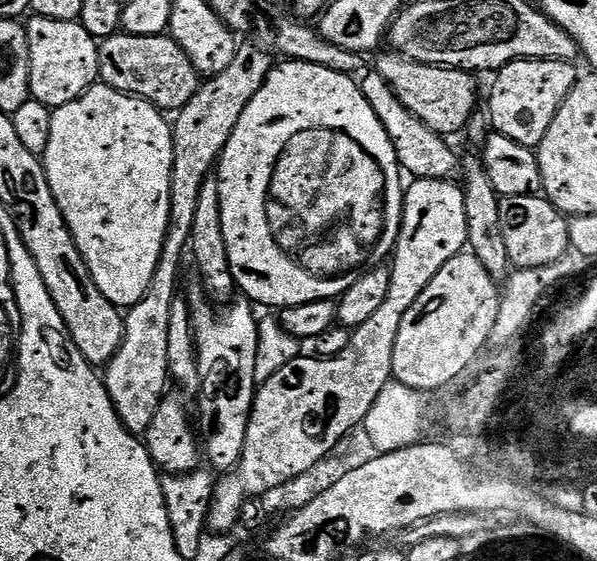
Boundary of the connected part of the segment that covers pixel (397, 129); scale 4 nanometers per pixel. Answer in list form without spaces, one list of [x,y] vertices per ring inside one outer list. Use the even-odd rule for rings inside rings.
[[[334,50],[337,69],[342,73],[350,75],[360,92],[372,104],[372,112],[384,124],[384,132],[388,132],[388,140],[392,140],[392,148],[396,148],[398,164],[411,179],[415,178],[435,178],[436,180],[454,180],[460,174],[460,158],[458,154],[449,146],[447,139],[443,135],[436,134],[429,130],[392,92],[392,88],[380,76],[373,65],[366,63],[367,59],[360,54],[349,54],[346,50]]]

